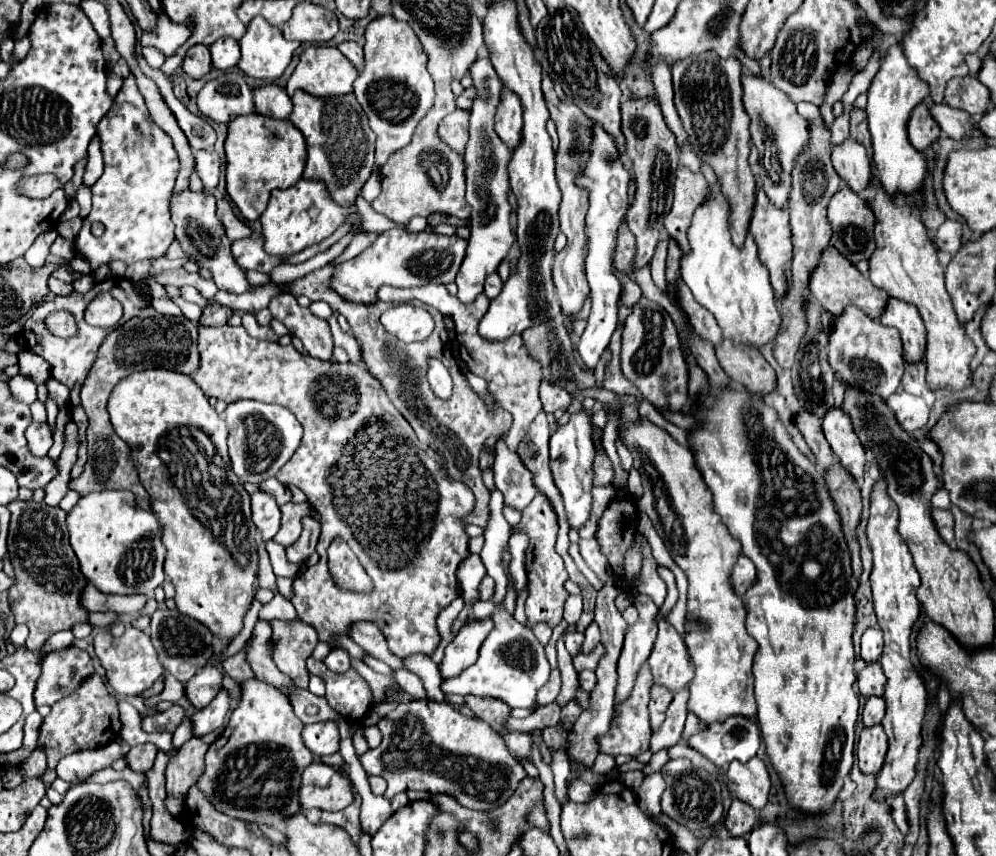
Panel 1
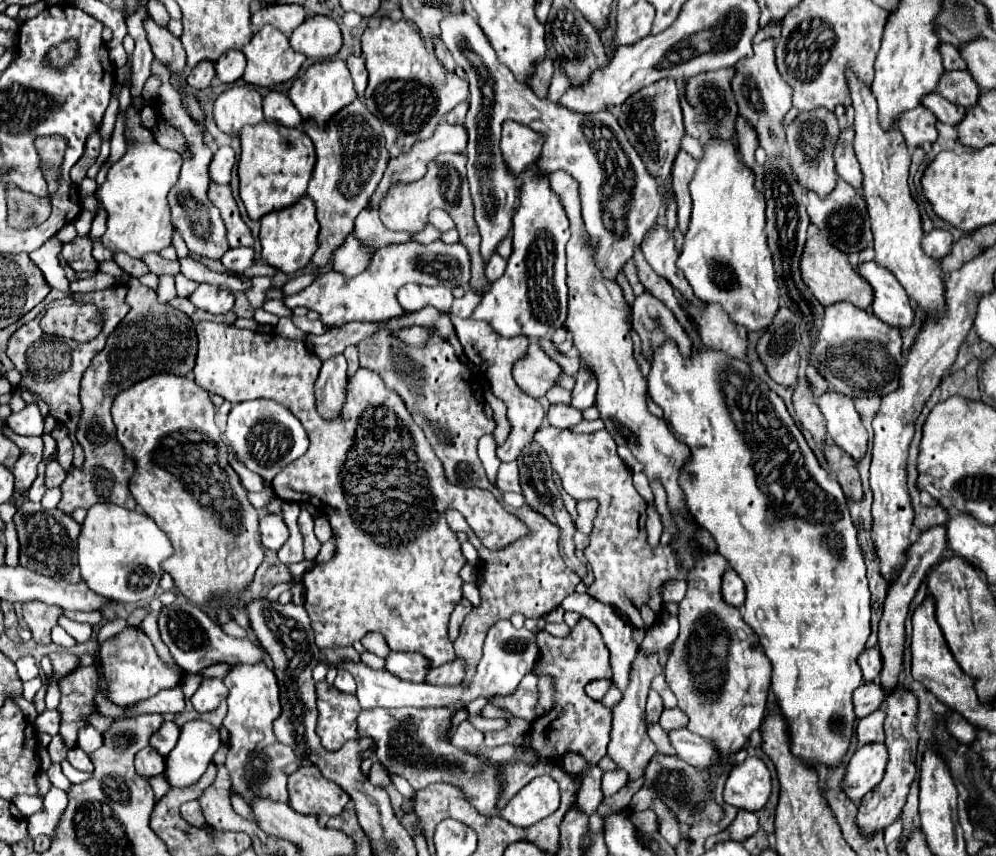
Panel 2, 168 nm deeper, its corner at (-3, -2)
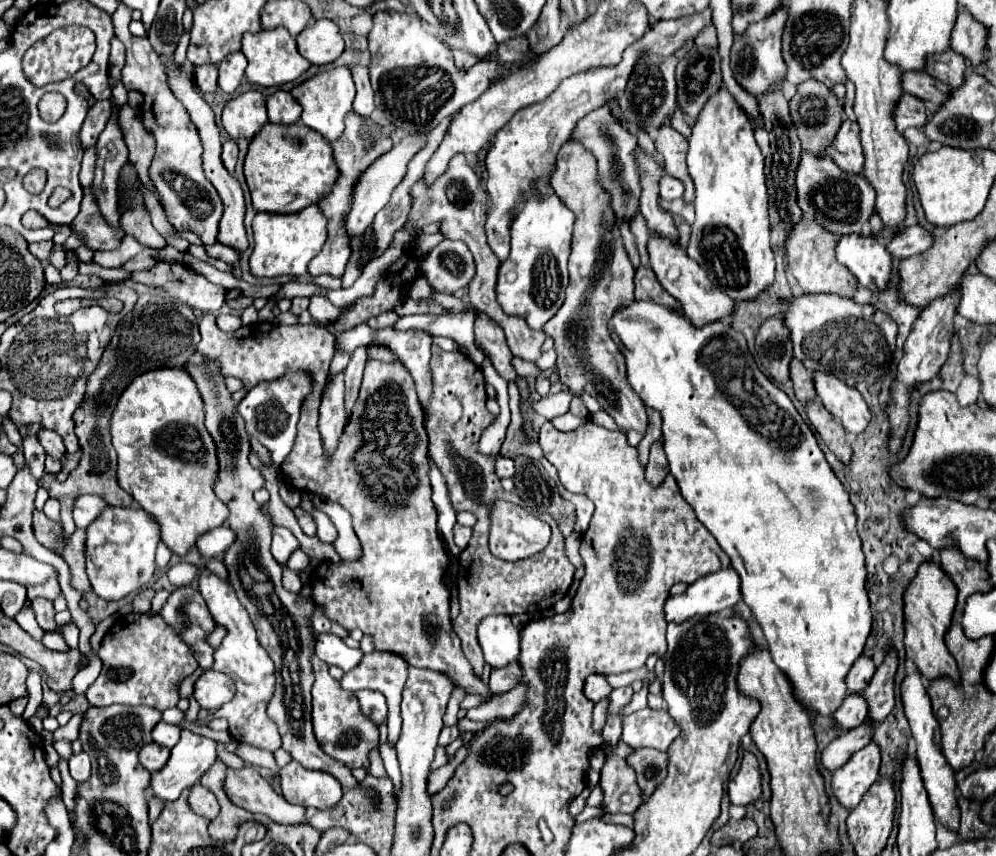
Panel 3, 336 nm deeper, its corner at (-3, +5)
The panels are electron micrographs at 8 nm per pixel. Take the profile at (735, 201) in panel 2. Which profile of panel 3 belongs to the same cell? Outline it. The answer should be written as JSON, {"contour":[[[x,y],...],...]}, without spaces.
{"contour":[[[721,86],[719,92],[715,92],[699,112],[693,134],[689,138],[687,166],[695,182],[697,212],[697,218],[691,226],[691,242],[687,246],[687,254],[697,264],[701,264],[709,280],[717,284],[717,288],[721,288],[727,296],[733,300],[753,300],[759,292],[773,284],[775,276],[775,256],[769,242],[769,192],[763,174],[763,154],[753,138],[753,124],[725,86]]]}

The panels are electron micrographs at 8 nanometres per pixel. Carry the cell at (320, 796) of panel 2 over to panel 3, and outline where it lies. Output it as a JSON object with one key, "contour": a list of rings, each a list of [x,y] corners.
{"contour":[[[295,760],[279,770],[281,794],[287,802],[329,810],[341,800],[341,784],[327,772],[307,770]]]}

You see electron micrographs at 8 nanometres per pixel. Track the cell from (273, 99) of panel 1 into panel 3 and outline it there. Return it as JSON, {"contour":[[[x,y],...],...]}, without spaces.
{"contour":[[[277,90],[269,100],[267,100],[267,112],[269,112],[269,122],[273,124],[295,124],[301,118],[301,104],[285,90]]]}

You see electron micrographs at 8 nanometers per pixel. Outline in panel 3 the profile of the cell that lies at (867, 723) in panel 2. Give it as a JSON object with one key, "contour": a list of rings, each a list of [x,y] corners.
{"contour":[[[869,722],[849,730],[849,732],[841,732],[837,740],[833,740],[821,754],[821,764],[829,770],[835,772],[837,768],[841,768],[857,750],[861,750],[863,746],[867,746],[871,742],[871,734],[873,728]]]}

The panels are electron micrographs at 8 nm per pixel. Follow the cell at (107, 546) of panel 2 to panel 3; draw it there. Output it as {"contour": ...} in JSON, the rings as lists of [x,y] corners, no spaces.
{"contour":[[[107,508],[87,528],[87,576],[97,596],[103,600],[121,600],[131,592],[147,586],[155,572],[155,548],[159,542],[159,528],[145,510]]]}

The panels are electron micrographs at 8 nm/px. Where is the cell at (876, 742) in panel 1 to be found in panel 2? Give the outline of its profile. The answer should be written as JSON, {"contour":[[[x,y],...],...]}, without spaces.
{"contour":[[[883,743],[861,745],[847,765],[847,775],[843,779],[843,791],[851,799],[863,799],[881,779],[887,765],[887,751]]]}

